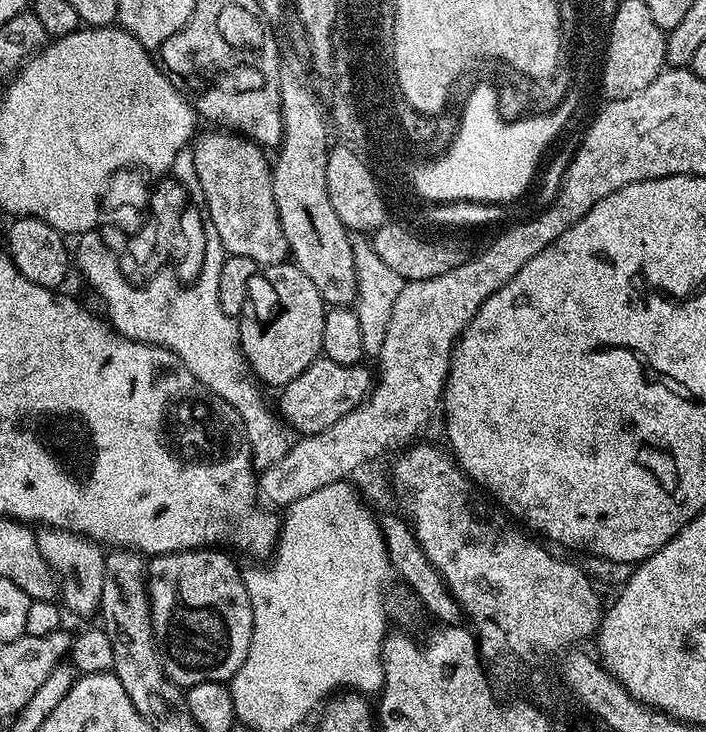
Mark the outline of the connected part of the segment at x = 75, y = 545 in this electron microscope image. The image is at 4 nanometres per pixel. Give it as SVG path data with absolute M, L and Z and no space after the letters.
M40 526L35 529L35 534L38 550L42 550L42 558L46 558L46 562L56 574L59 603L76 616L95 617L102 602L105 549L95 540L61 528Z

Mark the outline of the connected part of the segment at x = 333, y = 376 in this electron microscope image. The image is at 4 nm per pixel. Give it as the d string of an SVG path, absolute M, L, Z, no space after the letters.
M327 358L316 360L309 368L302 370L298 378L294 378L279 389L281 412L279 415L283 423L293 433L296 431L296 434L321 432L334 426L338 418L350 414L358 405L369 399L374 387L374 376L364 367L363 363L346 365Z

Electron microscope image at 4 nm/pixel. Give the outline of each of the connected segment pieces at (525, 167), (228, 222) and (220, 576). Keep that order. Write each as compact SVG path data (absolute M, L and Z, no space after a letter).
M480 88L476 96L472 96L472 104L468 104L468 116L464 116L464 128L460 131L460 140L456 140L456 148L452 148L436 168L428 168L428 172L424 172L424 168L414 170L416 188L413 193L420 199L428 192L428 202L432 204L458 200L513 202L527 190L532 180L535 181L540 168L538 162L556 136L563 133L562 120L570 112L574 98L574 94L570 95L552 118L540 118L532 128L531 123L524 123L524 126L501 124L492 92Z
M208 130L203 134L195 137L194 143L191 145L194 154L194 165L198 174L198 182L200 183L199 195L204 196L204 204L208 207L208 218L212 222L210 228L217 232L218 238L221 239L227 255L241 256L242 258L250 258L258 266L267 266L270 264L282 264L289 259L289 251L286 242L286 235L282 232L282 226L279 222L278 206L275 205L274 200L274 186L272 185L272 169L273 165L270 163L270 156L265 149L261 148L259 144L255 144L253 140L246 136L239 135L231 130Z
M205 546L187 552L166 552L163 556L155 557L156 572L154 568L154 579L148 585L148 601L152 611L152 629L156 631L157 637L162 638L162 659L166 674L175 684L187 690L202 682L228 682L232 675L242 666L244 656L250 650L250 638L252 637L252 607L250 606L250 594L244 585L244 577L241 569L236 569L236 564L227 556L229 553L224 550L213 550Z

